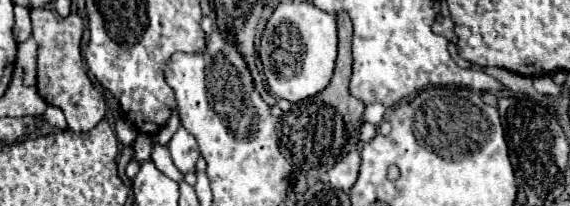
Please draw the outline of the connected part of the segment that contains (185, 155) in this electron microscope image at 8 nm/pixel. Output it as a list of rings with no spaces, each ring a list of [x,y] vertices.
[[[183,126],[169,140],[169,150],[171,150],[173,164],[177,166],[177,170],[181,174],[195,172],[195,162],[199,158],[199,148],[195,144],[195,138]]]

